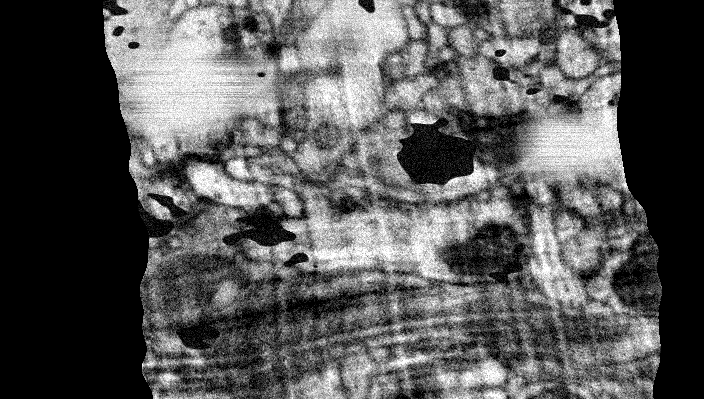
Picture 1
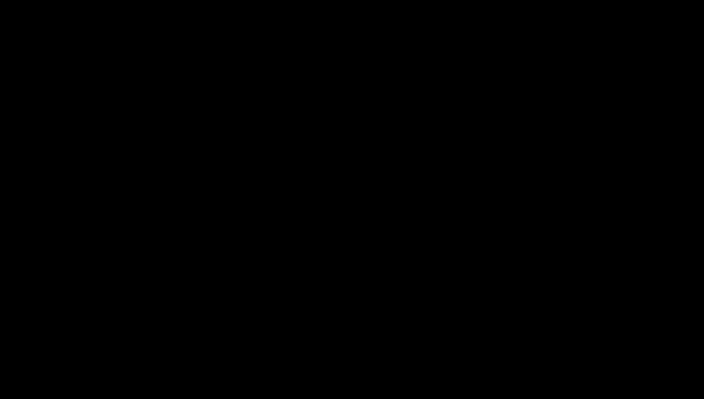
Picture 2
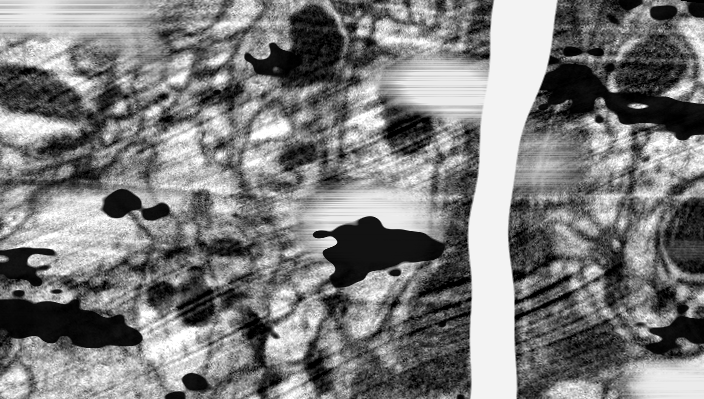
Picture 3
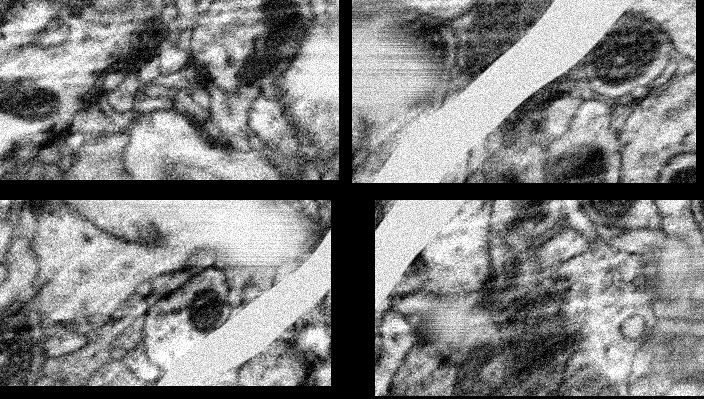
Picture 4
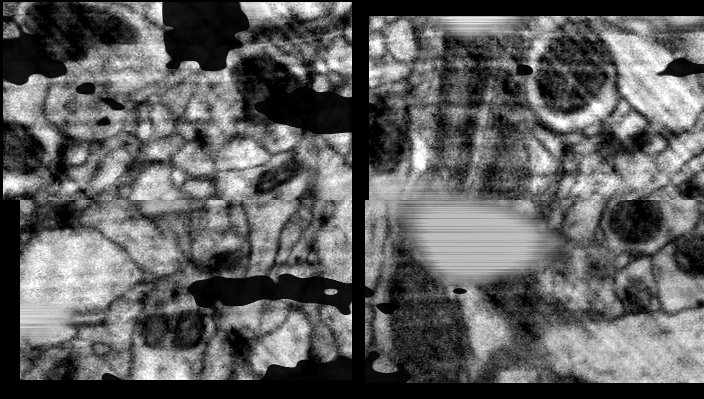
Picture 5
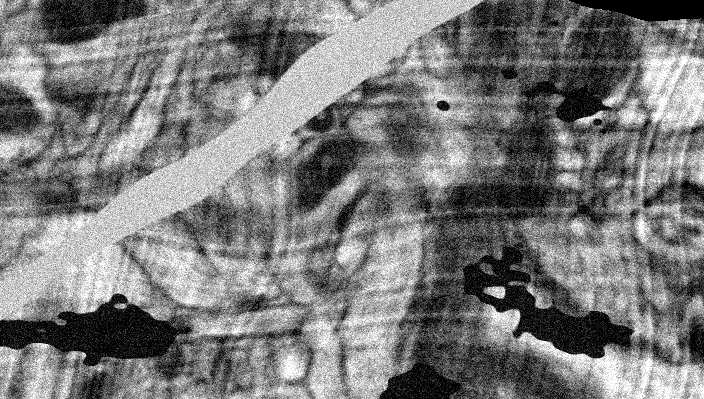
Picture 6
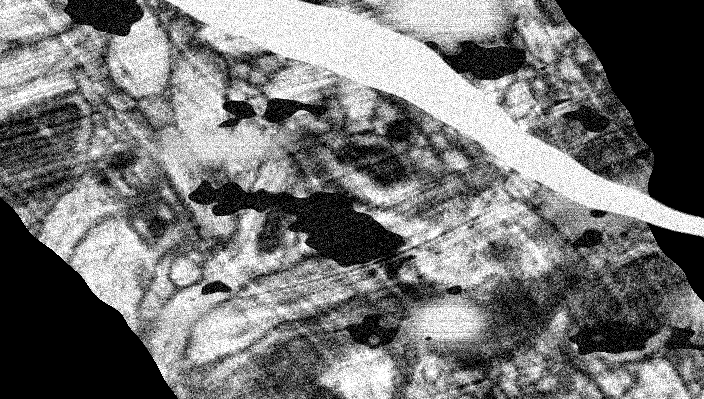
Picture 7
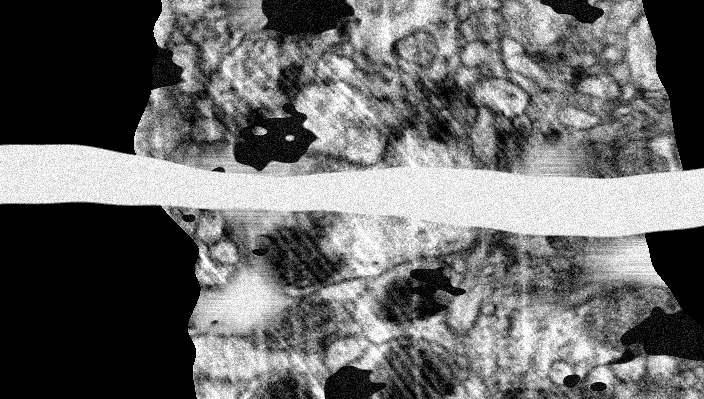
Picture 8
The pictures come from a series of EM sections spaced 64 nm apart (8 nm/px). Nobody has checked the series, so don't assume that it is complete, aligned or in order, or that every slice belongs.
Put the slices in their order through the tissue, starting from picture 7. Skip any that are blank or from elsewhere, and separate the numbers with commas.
7, 6, 5, 3, 1, 4, 8

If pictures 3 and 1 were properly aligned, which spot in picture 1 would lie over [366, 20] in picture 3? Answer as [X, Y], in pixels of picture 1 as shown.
[543, 191]

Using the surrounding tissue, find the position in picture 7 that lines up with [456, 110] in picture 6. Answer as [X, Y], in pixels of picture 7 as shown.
[498, 224]

